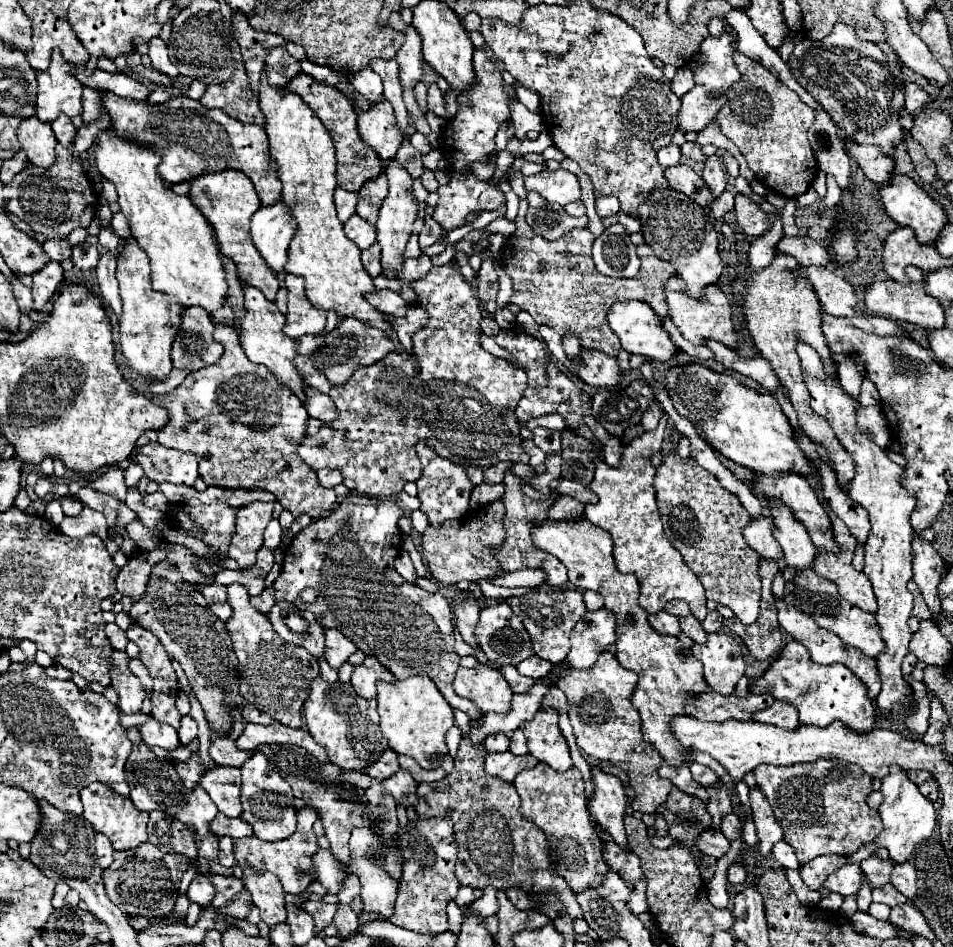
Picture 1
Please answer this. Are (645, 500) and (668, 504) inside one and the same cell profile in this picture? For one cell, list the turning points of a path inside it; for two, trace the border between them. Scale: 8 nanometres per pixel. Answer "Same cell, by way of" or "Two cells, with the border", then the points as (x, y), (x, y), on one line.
Two cells, with the border (657, 469), (654, 487), (657, 506), (660, 510), (666, 537), (682, 554), (684, 563), (698, 578)

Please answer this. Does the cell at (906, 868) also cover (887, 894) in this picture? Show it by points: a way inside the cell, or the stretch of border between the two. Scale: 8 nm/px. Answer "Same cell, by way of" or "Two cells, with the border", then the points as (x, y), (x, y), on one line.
Two cells, with the border (889, 882), (900, 893), (902, 893), (902, 895), (904, 895), (906, 899), (909, 899), (909, 902)

